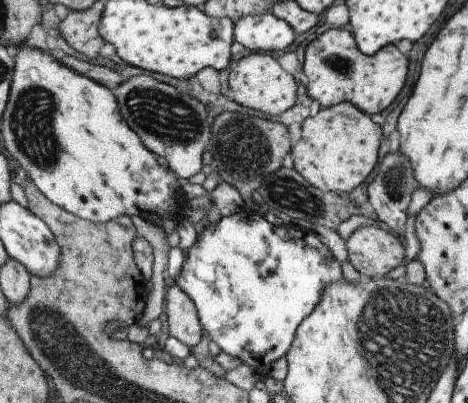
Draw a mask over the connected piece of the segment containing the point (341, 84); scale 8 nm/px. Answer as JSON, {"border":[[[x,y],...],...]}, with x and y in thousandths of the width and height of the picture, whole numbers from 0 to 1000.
{"border":[[[712,69],[679,87],[673,99],[656,112],[647,176],[656,189],[654,231],[667,248],[677,246],[686,266],[701,268],[733,253],[746,253],[782,283],[797,285],[797,280],[814,280],[853,236],[853,226],[865,206],[865,191],[874,181],[874,151],[853,127],[846,109],[818,114],[803,134],[782,139],[767,127],[748,72]]]}

